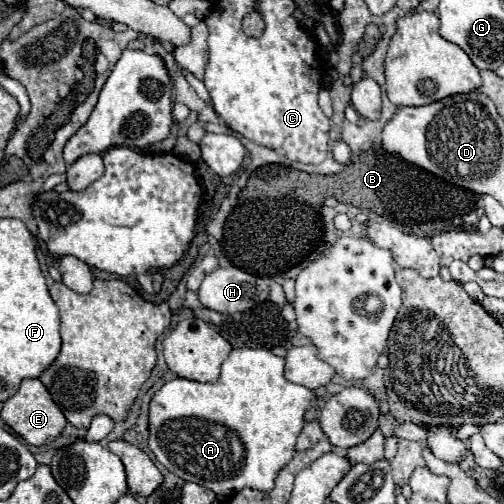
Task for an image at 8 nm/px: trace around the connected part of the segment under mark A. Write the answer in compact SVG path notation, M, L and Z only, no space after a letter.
M250 347L234 349L230 353L230 357L222 363L222 375L220 375L220 379L216 383L198 383L198 381L180 379L180 377L174 379L174 381L164 383L164 387L152 397L152 403L150 403L150 441L148 441L148 445L150 445L152 453L158 457L158 461L168 471L172 471L174 475L178 475L184 481L200 483L202 487L212 489L216 495L234 495L234 493L238 493L244 487L252 487L252 489L258 489L258 491L272 491L276 475L294 457L296 437L300 435L300 431L304 427L304 421L306 421L304 415L306 415L306 411L310 407L316 407L316 405L318 405L318 397L316 397L316 393L312 389L296 385L296 383L290 383L288 379L284 379L284 357L274 355L270 349L250 349Z

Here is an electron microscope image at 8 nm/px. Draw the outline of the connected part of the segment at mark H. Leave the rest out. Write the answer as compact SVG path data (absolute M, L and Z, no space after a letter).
M220 267L204 279L198 297L204 307L218 313L244 313L268 301L270 283L238 267Z

